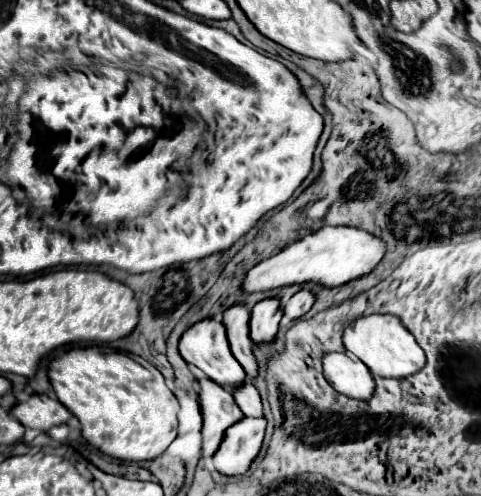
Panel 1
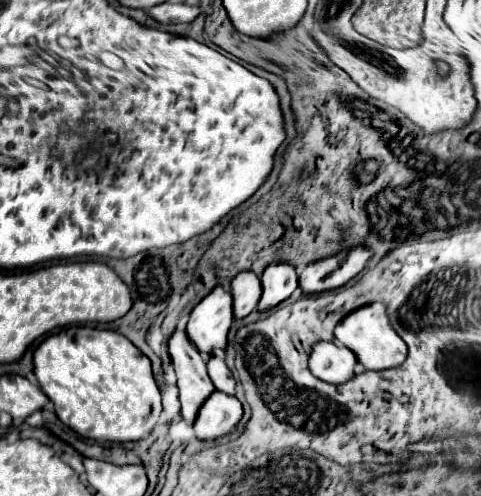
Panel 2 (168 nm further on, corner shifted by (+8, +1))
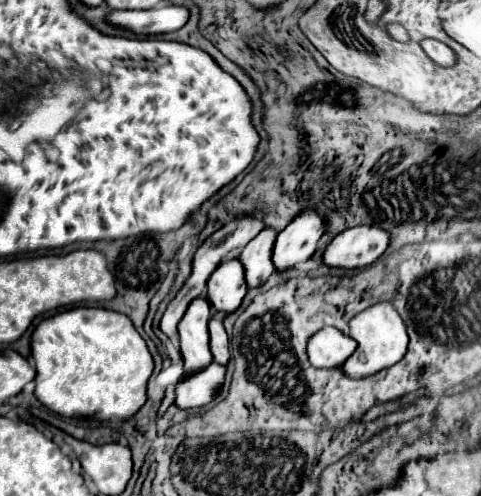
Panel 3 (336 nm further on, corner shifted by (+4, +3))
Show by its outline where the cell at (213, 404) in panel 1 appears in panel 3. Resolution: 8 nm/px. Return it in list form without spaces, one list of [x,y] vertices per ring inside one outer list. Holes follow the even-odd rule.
[[[204,297],[194,299],[192,307],[188,307],[184,319],[180,321],[180,351],[184,359],[184,377],[190,377],[204,367],[208,367],[214,359],[208,347],[208,321],[212,309]]]

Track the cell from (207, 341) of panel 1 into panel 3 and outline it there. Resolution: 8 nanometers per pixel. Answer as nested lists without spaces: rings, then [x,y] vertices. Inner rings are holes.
[[[226,261],[208,279],[208,291],[206,299],[212,305],[216,313],[222,313],[224,317],[234,313],[246,295],[248,287],[244,283],[244,269],[240,267],[240,261]]]

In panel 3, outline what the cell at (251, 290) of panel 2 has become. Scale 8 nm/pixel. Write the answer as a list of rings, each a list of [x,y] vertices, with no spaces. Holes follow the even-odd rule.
[[[262,229],[242,251],[240,263],[244,267],[248,289],[256,289],[272,275],[272,245],[276,233],[272,229]]]

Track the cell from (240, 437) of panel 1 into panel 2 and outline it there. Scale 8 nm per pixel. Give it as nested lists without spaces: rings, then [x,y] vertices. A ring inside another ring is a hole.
[[[214,391],[196,415],[194,433],[200,439],[216,439],[238,429],[242,419],[242,403],[228,393]]]

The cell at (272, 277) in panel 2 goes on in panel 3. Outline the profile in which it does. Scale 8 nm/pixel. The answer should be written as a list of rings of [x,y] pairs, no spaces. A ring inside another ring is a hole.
[[[306,209],[284,231],[278,233],[272,247],[272,261],[276,271],[294,269],[298,263],[310,259],[316,251],[318,239],[324,235],[324,219],[320,213]]]

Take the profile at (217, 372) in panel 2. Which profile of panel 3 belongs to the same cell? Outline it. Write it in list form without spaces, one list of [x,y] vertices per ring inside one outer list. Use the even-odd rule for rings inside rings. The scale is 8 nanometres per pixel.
[[[212,317],[208,327],[210,327],[210,349],[214,355],[214,361],[226,367],[230,359],[230,351],[228,351],[228,337],[222,327],[222,321],[218,317]]]

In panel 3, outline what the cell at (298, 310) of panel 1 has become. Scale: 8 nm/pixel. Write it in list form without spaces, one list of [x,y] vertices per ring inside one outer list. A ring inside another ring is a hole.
[[[352,227],[332,239],[322,263],[334,269],[362,269],[372,265],[388,247],[390,235],[380,227]]]

